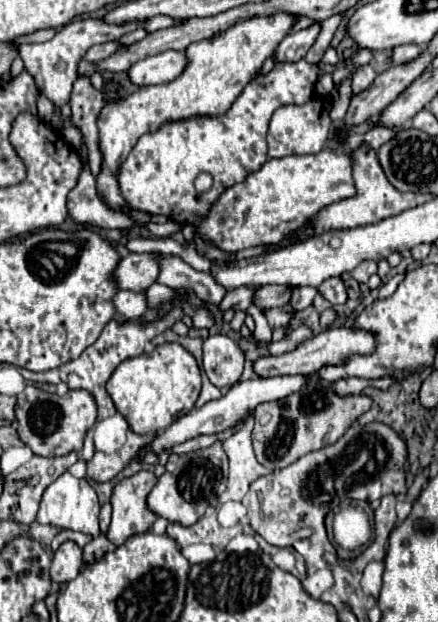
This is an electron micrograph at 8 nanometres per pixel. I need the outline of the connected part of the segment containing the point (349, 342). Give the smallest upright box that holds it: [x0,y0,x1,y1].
[254,326,374,378]

